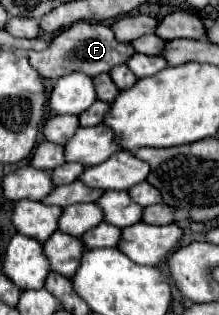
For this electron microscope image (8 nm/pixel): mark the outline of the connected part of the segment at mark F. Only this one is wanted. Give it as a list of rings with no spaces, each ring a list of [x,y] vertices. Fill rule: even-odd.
[[[77,22],[75,26],[59,32],[59,36],[53,40],[53,44],[47,50],[29,52],[29,62],[35,66],[35,70],[47,78],[57,80],[71,72],[85,72],[91,76],[97,76],[101,72],[109,72],[119,64],[125,64],[135,50],[127,42],[117,42],[113,30],[103,24],[91,24],[91,22]]]

